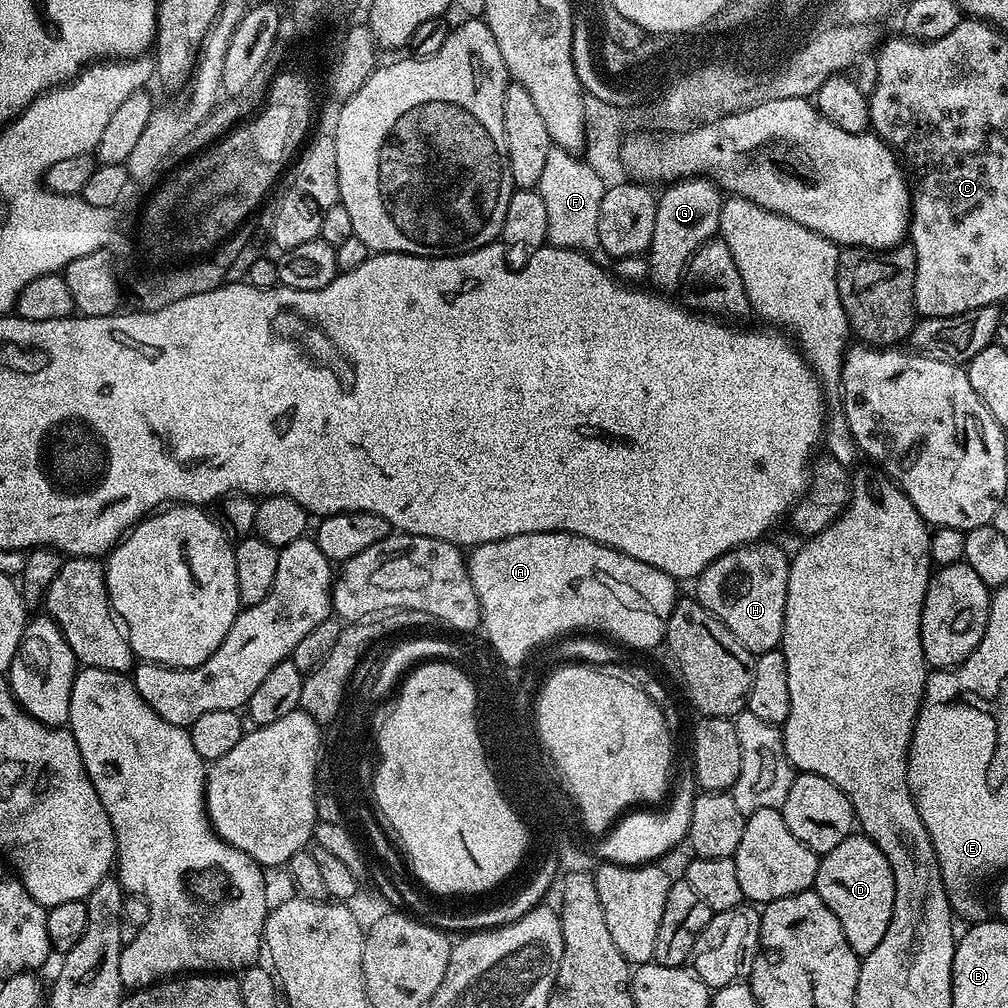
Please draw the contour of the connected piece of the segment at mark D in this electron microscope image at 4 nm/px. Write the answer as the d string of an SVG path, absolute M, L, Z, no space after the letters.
M853 834L842 842L838 842L838 846L834 846L834 850L825 852L819 857L816 866L814 891L822 898L822 902L826 902L826 906L830 906L830 910L836 915L842 926L842 934L846 934L846 942L850 942L850 950L854 950L856 955L861 958L869 956L874 950L874 946L878 946L878 942L882 942L882 938L886 938L886 930L890 926L890 918L894 910L895 885L890 862L886 862L882 850L878 850L874 841L863 834Z

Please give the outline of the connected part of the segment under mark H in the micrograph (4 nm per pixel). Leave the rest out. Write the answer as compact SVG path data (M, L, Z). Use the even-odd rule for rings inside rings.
M753 542L745 544L743 548L735 548L722 554L695 581L695 599L702 607L713 612L754 654L771 652L781 647L784 639L784 619L786 618L786 590L788 589L789 553L784 553L776 544L768 542Z

